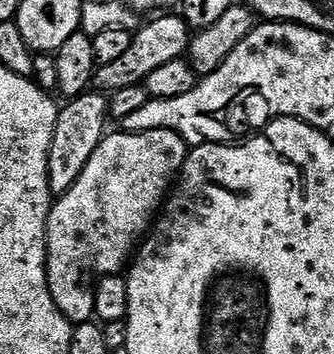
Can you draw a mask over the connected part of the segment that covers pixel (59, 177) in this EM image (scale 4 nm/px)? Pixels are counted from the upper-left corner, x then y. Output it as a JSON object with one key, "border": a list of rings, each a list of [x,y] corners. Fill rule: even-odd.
{"border":[[[86,92],[78,98],[68,99],[64,105],[57,112],[55,136],[51,136],[51,152],[47,160],[47,180],[54,196],[67,193],[75,180],[83,176],[87,160],[91,160],[91,156],[95,155],[95,148],[99,148],[101,139],[106,137],[105,122],[110,121],[109,98],[104,93]]]}

